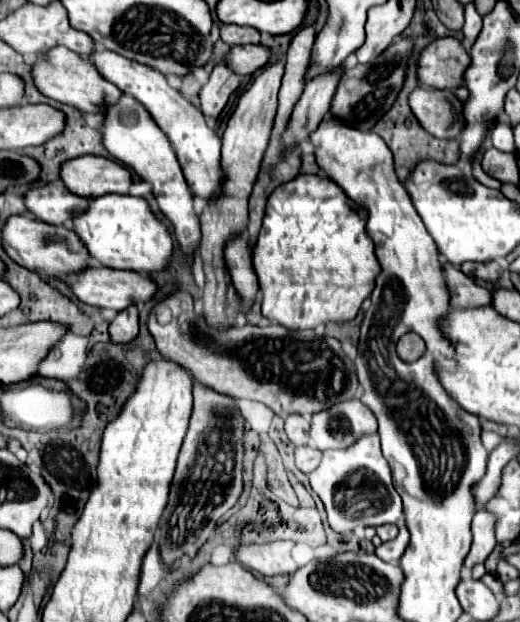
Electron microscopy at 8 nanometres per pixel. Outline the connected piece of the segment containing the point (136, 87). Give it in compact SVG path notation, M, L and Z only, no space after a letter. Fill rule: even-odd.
M97 50L91 60L95 62L95 66L99 68L99 72L113 84L119 86L119 90L123 94L129 94L133 98L137 98L141 104L145 104L145 108L149 110L151 118L155 120L155 124L165 132L165 136L169 138L177 160L181 164L183 176L191 188L191 192L199 198L211 200L219 194L219 186L223 180L223 170L219 164L221 158L221 140L217 138L217 134L205 124L205 118L201 114L201 110L187 102L179 90L171 88L167 78L161 72L155 72L153 68L145 66L145 64L137 64L129 58L123 58L111 50Z

